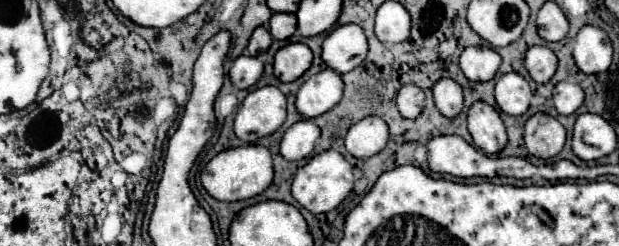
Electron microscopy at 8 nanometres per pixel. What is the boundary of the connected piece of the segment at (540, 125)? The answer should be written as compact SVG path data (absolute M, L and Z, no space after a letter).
M536 113L524 125L524 143L528 153L532 153L534 157L548 159L558 155L564 147L564 141L566 131L554 117Z

